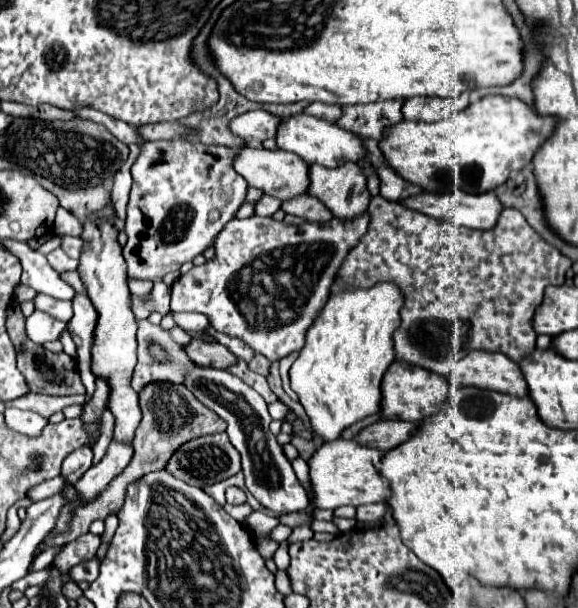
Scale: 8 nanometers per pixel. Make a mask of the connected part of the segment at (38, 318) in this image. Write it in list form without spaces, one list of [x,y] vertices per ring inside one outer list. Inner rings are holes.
[[[34,310],[32,316],[26,318],[26,334],[36,344],[58,340],[58,336],[62,334],[62,330],[66,330],[66,322],[50,318],[42,310]]]

